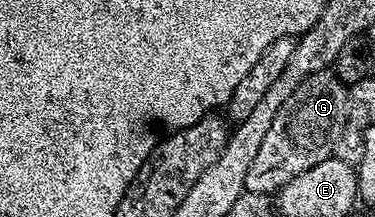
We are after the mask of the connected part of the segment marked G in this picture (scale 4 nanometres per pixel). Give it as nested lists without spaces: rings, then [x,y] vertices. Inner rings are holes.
[[[303,77],[282,107],[278,107],[270,131],[266,131],[266,139],[262,139],[262,148],[254,163],[250,163],[245,190],[267,193],[279,190],[302,171],[333,156],[332,144],[338,141],[344,128],[342,119],[348,119],[344,115],[344,89],[340,89],[332,77],[320,77],[320,81],[308,81]],[[263,147],[266,147],[266,155],[262,153]]]

